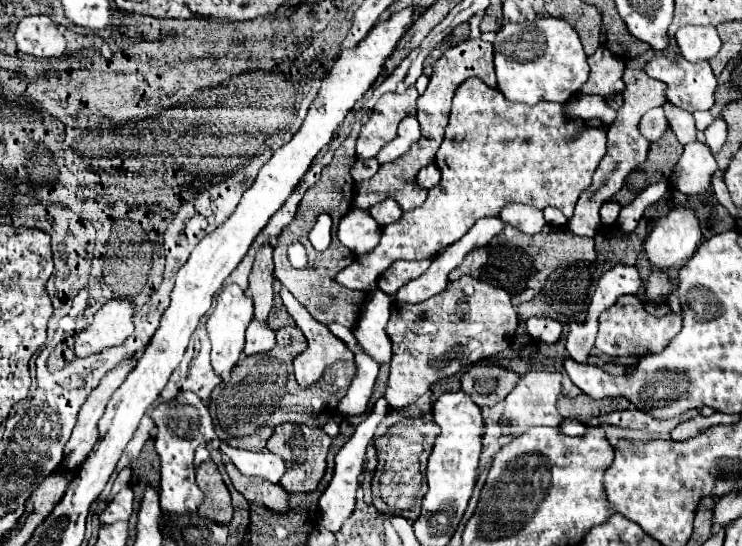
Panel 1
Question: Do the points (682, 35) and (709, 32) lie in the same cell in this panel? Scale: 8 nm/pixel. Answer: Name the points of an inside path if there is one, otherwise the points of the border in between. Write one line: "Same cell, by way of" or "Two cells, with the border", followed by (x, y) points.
Same cell, by way of (697, 33)

